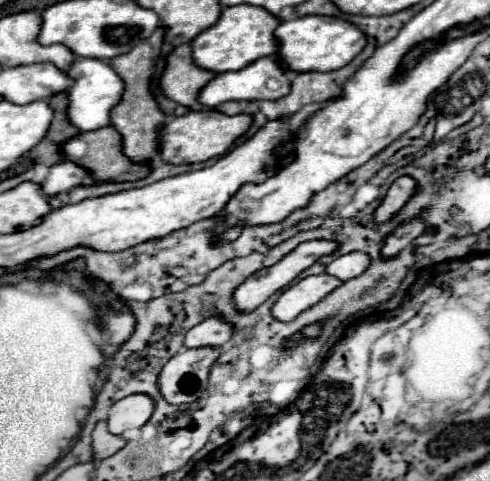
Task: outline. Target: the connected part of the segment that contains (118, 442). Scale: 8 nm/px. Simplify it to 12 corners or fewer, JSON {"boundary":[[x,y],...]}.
{"boundary":[[106,422],[92,432],[92,462],[110,458],[126,440],[112,436]]}

